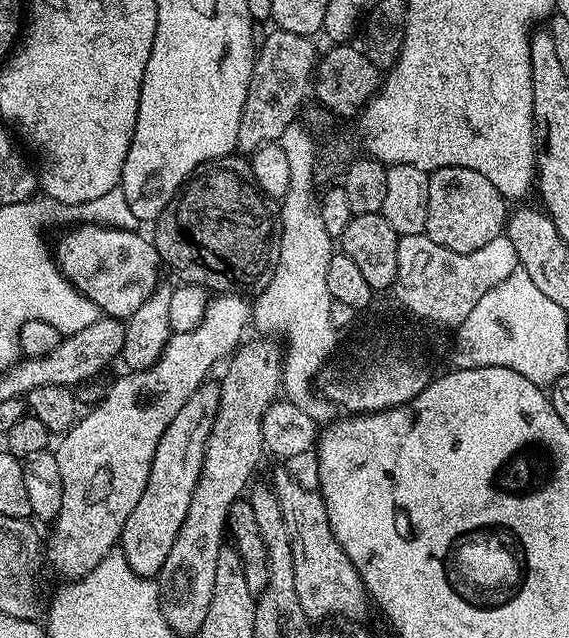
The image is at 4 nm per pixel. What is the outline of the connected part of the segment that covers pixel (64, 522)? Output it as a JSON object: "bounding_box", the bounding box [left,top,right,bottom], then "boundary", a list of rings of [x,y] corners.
{"bounding_box":[43,294,251,580],"boundary":[[[236,294],[214,297],[193,331],[174,333],[154,366],[147,370],[125,372],[106,392],[105,399],[86,418],[85,415],[78,417],[76,424],[58,441],[61,443],[55,446],[55,453],[63,484],[63,500],[59,516],[51,523],[53,535],[47,538],[43,554],[49,557],[50,564],[65,580],[76,580],[91,572],[91,568],[95,568],[95,564],[99,564],[99,560],[103,560],[103,556],[110,554],[120,543],[123,524],[127,524],[127,516],[131,516],[135,504],[139,504],[139,496],[143,496],[143,488],[147,488],[151,460],[155,456],[155,448],[159,448],[163,432],[167,432],[167,424],[175,420],[175,415],[183,404],[187,404],[191,392],[195,392],[195,388],[210,377],[209,369],[216,362],[224,363],[242,345],[246,337],[245,325],[248,327],[251,322],[245,302],[244,297]]]}

